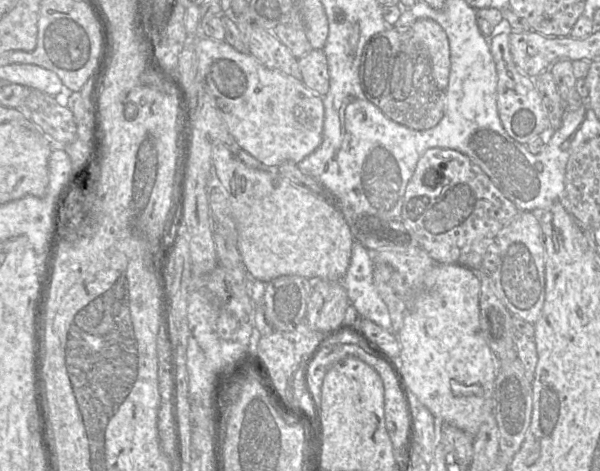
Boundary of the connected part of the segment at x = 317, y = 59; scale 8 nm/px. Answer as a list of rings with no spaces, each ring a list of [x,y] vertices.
[[[312,49],[298,58],[301,81],[314,93],[324,96],[329,91],[329,69],[323,50]]]

